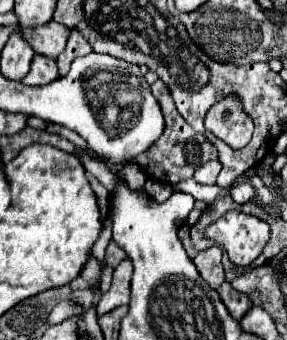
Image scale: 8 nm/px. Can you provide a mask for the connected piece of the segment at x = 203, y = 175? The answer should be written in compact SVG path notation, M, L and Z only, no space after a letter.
M206 162L204 166L200 166L196 172L194 172L194 178L196 182L200 184L216 184L216 176L220 172L220 162Z

